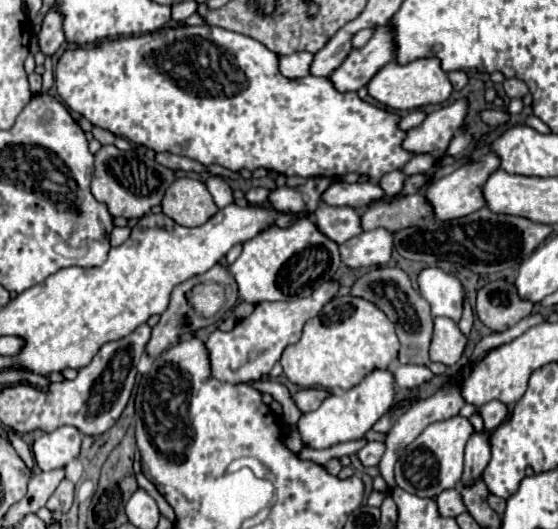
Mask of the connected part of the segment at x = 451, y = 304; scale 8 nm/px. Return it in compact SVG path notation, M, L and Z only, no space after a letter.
M423 268L417 276L417 284L419 294L429 302L435 318L445 316L459 322L465 292L461 282L453 274L441 268Z

